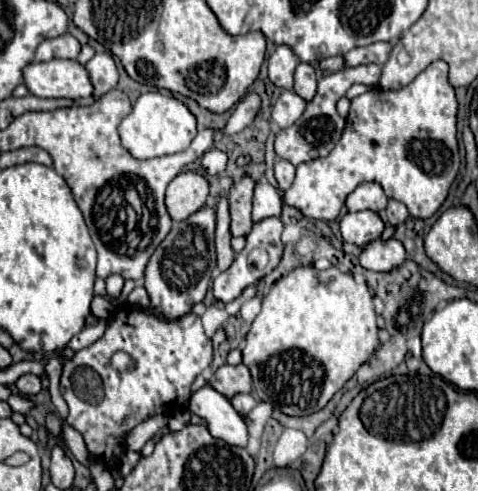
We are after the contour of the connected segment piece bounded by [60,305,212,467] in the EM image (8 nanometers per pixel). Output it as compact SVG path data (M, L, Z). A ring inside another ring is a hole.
M132 305L116 307L112 311L112 319L108 321L104 335L98 341L76 351L72 359L62 359L60 393L68 403L66 423L82 433L92 457L102 459L108 467L114 467L118 463L118 457L124 453L124 443L118 441L132 427L136 427L138 423L142 423L144 419L156 413L186 409L188 399L192 395L190 385L210 365L210 361L212 361L212 341L204 335L198 315L188 313L178 321L168 321L168 319L158 319L154 313L140 307L132 307ZM114 351L126 351L132 357L134 367L124 373L114 371L110 365L110 357Z

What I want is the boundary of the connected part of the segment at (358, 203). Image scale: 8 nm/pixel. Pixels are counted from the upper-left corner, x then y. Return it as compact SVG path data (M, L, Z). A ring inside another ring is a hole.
M374 181L370 183L362 183L358 185L348 197L346 197L346 207L348 211L364 211L364 209L370 209L370 211L382 211L388 203L388 197L384 195L382 187Z

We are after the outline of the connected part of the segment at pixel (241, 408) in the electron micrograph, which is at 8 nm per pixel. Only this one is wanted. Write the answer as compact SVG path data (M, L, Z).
M240 393L240 395L234 395L232 397L232 405L234 405L234 409L240 413L240 415L246 415L252 407L256 407L256 399L254 399L254 395L250 395L250 393Z

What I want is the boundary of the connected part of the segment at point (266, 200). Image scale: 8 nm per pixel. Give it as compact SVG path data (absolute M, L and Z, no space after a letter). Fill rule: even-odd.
M256 183L254 199L252 199L252 221L258 223L266 217L280 217L282 199L278 191L270 183Z

